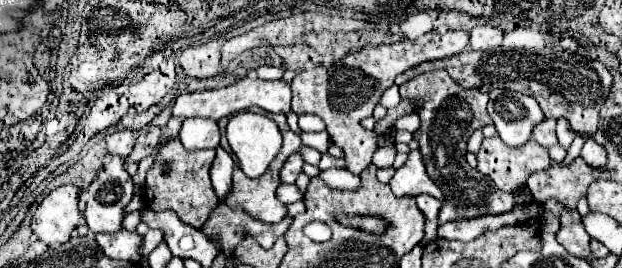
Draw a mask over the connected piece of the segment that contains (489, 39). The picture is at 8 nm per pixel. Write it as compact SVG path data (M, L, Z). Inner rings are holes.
M477 26L471 30L471 38L469 38L469 46L473 50L489 50L493 46L499 46L503 38L503 32L499 28L493 26Z

